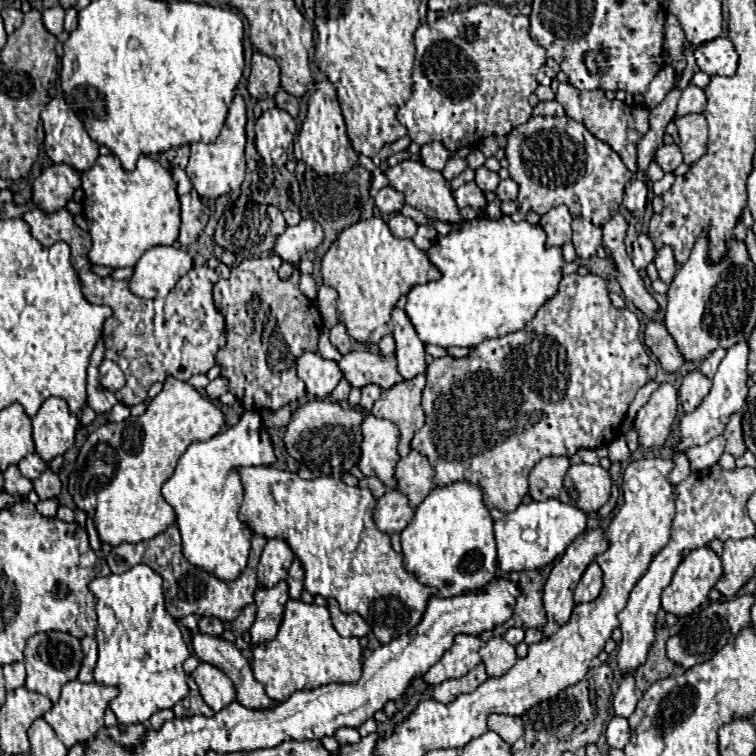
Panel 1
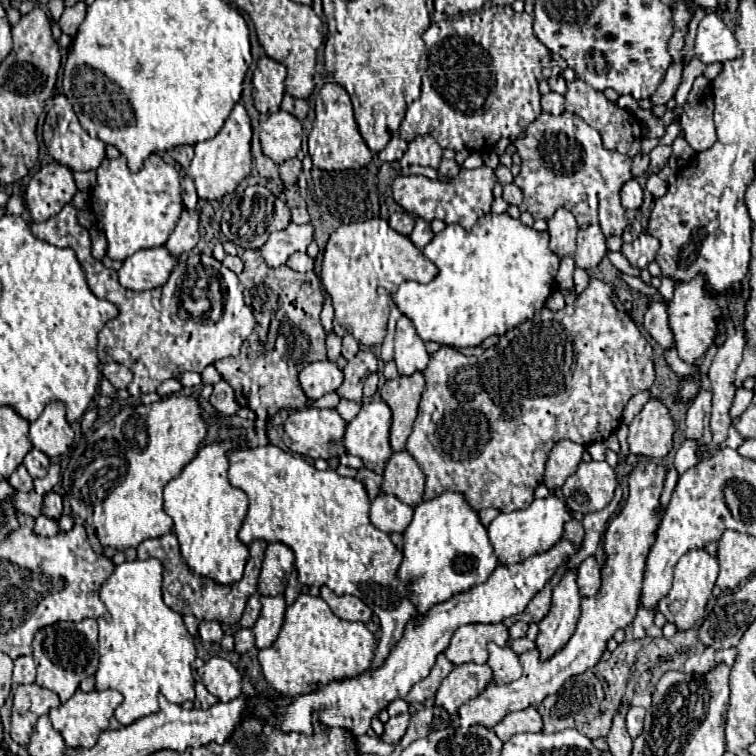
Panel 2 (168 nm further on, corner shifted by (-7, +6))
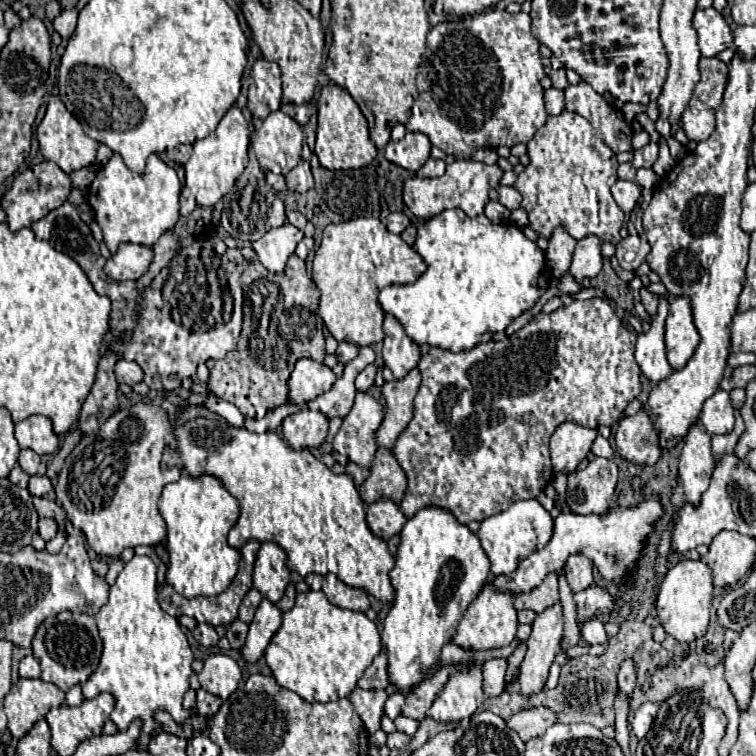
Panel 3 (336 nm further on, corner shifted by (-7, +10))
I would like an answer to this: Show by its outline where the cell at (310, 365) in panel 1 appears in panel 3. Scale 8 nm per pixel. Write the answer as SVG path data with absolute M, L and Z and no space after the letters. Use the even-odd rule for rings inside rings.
M299 359L289 377L289 403L303 405L329 391L335 383L335 373L313 359Z

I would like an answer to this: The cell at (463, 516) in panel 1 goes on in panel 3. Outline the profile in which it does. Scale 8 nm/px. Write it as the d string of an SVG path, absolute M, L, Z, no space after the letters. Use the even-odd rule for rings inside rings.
M427 507L421 509L413 519L409 519L403 525L401 543L395 557L395 567L391 569L391 585L395 589L393 605L385 617L381 641L387 653L387 671L389 671L389 683L401 693L411 693L421 681L427 679L429 669L433 669L439 663L443 645L451 643L457 631L457 625L467 611L469 603L479 595L483 585L489 579L489 559L473 531L467 529L467 525L461 525L449 511Z

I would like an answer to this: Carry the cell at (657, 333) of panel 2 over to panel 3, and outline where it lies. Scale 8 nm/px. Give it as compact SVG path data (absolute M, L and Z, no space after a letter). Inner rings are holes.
M641 287L641 303L643 303L645 311L647 311L651 317L655 317L657 305L659 305L659 297L657 297L655 293L651 293L651 291L647 291L647 287Z

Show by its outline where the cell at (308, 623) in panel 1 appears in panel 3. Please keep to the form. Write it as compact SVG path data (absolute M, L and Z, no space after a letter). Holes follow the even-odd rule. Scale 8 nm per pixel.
M307 591L299 593L293 609L283 613L283 623L279 631L273 635L269 647L265 649L265 661L281 687L297 693L305 701L327 703L337 701L341 697L349 697L357 681L363 677L363 671L371 665L371 661L379 655L379 651L381 641L377 625L371 619L367 619L365 613L331 605L323 591Z

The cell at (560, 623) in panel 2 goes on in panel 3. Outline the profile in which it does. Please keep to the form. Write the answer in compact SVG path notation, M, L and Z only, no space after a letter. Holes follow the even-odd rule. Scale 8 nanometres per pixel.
M559 603L537 615L533 623L533 633L527 639L527 655L521 663L521 671L517 677L519 693L523 697L531 697L543 691L549 667L561 649L561 639L563 639L563 611Z

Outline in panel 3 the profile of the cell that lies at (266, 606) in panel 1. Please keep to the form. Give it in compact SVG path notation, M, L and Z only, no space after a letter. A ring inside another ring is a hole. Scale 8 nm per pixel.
M263 599L259 609L255 611L253 621L249 623L249 633L247 633L245 645L241 647L241 655L247 663L259 661L259 657L265 653L271 637L277 633L279 625L281 625L281 611L269 599Z

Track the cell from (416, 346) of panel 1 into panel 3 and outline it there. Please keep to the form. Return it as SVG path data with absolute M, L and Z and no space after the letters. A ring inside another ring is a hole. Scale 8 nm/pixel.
M385 315L385 339L381 355L385 367L393 371L395 379L403 379L411 369L417 367L421 359L419 345L407 337L401 323L391 315Z

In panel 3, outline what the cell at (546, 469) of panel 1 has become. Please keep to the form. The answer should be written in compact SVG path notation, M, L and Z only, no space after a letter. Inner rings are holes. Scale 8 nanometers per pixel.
M565 421L551 435L551 461L557 473L571 473L587 457L597 437L595 429Z

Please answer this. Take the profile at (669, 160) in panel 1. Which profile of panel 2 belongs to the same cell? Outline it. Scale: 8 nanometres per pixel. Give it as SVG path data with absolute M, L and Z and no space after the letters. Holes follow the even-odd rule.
M657 145L651 153L651 165L649 165L649 173L659 173L667 163L669 159L673 157L673 149L669 145Z

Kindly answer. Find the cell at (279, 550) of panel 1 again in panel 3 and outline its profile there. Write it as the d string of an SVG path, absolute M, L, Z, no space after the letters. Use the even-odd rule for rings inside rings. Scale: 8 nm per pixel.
M263 543L255 559L253 587L263 593L265 599L277 603L289 585L289 575L285 551L275 543Z

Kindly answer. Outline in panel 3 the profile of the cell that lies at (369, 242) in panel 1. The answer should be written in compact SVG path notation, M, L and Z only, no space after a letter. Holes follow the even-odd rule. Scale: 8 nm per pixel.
M357 217L351 221L337 223L337 225L335 223L327 225L327 229L323 231L321 245L313 259L313 281L317 283L317 287L321 291L319 307L315 313L323 319L325 327L329 329L329 333L333 335L333 339L337 343L351 341L359 347L379 343L379 341L383 341L385 313L377 305L377 293L387 285L415 283L425 269L427 269L427 265L421 259L421 255L417 251L413 251L413 247L409 247L399 235L389 233L387 227L375 217Z

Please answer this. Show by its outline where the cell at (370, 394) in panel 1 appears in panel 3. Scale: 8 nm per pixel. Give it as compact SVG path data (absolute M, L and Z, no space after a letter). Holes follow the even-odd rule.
M367 365L355 379L355 387L359 391L369 391L373 387L373 381L375 381L375 365Z

